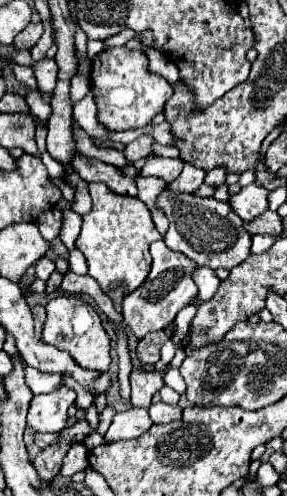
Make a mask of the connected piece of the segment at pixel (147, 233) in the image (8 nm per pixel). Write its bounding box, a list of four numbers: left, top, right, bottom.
[76,183,162,309]

